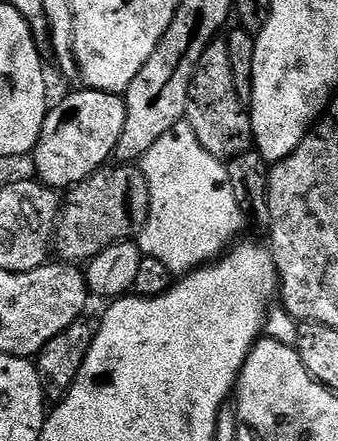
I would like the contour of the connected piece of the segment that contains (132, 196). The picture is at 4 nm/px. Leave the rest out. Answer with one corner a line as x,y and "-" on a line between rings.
106,166
98,172
92,172
86,180
74,184
68,189
63,200
63,211
57,221
57,231
54,235
52,247
62,261
67,264
80,265
95,258
107,246
115,246
115,242
123,242
140,237
143,226
149,217
149,187
147,178
137,166

